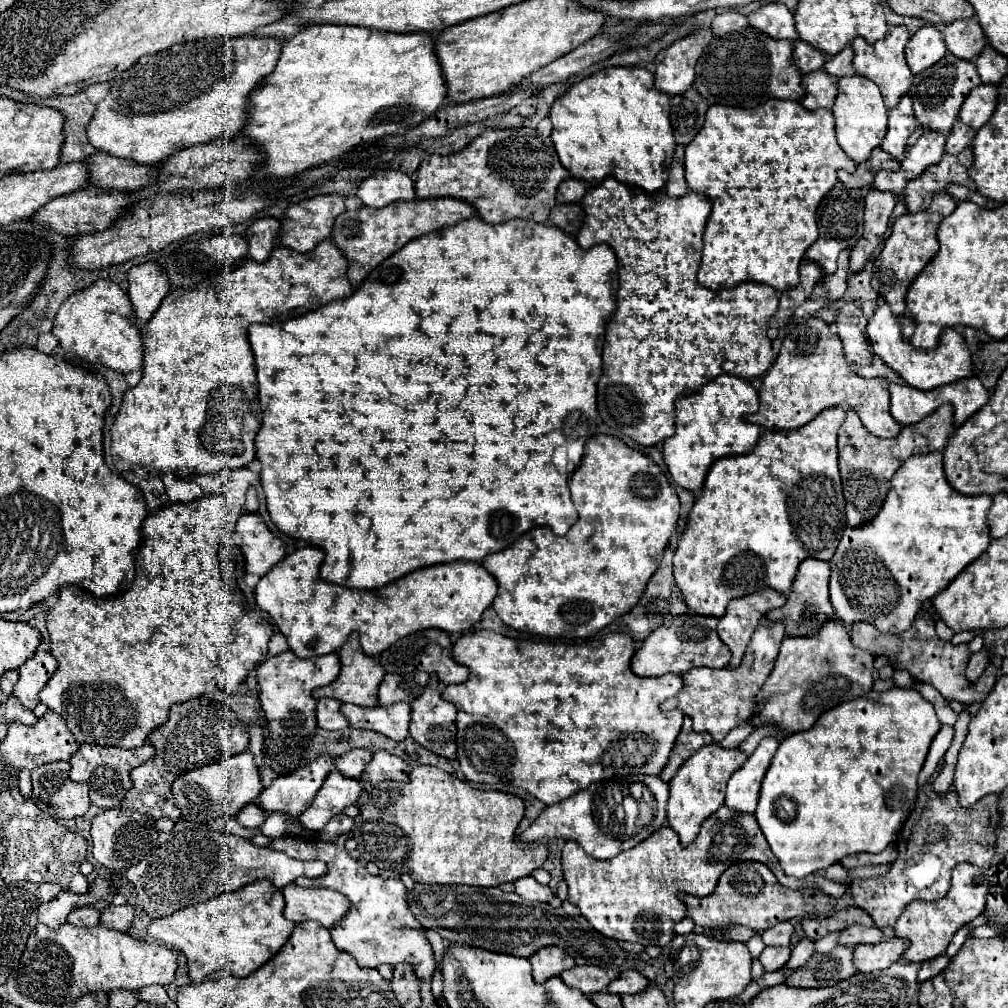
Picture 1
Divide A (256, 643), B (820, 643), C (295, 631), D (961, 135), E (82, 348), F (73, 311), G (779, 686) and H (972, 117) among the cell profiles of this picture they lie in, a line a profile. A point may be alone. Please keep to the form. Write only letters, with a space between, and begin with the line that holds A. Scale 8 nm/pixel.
A
B G
C
D
E F
H

